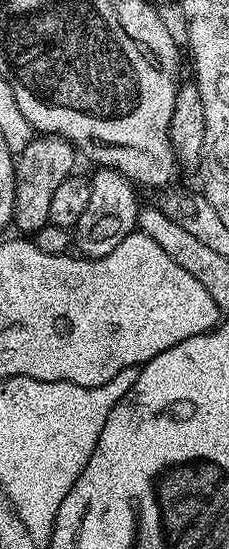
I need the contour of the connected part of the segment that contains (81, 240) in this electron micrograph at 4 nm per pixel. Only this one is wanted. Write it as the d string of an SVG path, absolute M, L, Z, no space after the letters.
M110 167L95 172L90 179L92 197L84 209L84 217L80 217L77 227L72 231L72 243L76 251L78 247L77 254L88 259L99 259L112 253L112 249L116 249L116 245L120 245L120 241L124 241L124 237L131 235L137 228L140 210L139 192L130 180Z

